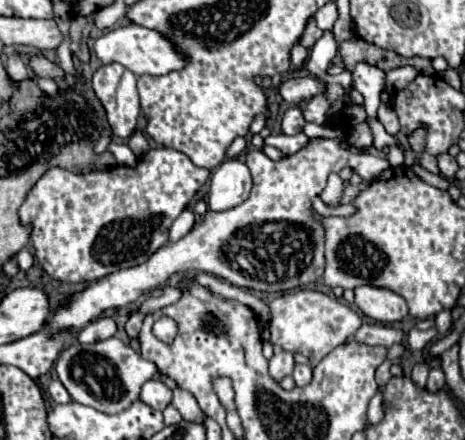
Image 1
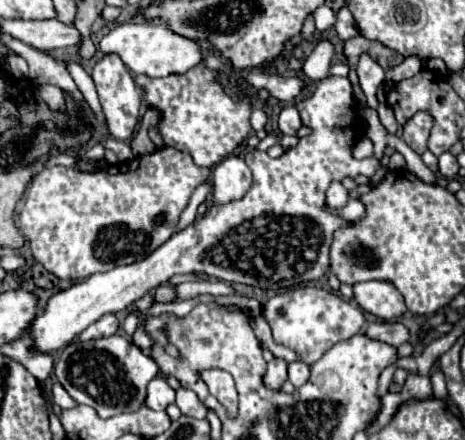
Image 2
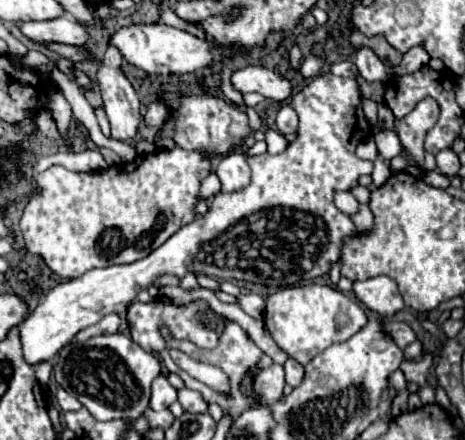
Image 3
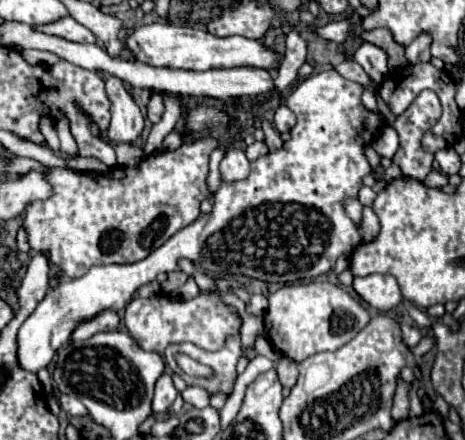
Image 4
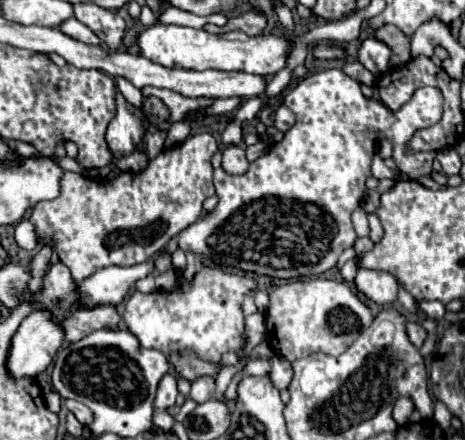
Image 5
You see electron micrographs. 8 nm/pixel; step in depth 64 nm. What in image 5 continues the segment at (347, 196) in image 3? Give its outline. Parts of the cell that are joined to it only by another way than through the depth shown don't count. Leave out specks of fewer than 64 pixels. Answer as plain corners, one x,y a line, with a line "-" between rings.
358,206
352,212
352,222
354,222
354,230
358,236
368,236
368,218
366,218
366,212
362,206

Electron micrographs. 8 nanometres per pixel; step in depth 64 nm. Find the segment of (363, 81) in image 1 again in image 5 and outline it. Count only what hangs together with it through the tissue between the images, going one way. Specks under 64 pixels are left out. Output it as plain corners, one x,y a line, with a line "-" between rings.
366,38
358,50
358,62
380,80
390,70
390,54
392,50
386,44
380,44
376,38

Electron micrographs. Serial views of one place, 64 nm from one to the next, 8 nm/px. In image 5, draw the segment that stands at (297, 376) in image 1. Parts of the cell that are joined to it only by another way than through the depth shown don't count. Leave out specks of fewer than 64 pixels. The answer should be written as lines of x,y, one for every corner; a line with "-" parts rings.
274,356
272,358
272,382
276,384
276,388
288,388
290,382
292,382
292,376
294,376
294,370
292,370
292,364
288,360
284,360
284,356

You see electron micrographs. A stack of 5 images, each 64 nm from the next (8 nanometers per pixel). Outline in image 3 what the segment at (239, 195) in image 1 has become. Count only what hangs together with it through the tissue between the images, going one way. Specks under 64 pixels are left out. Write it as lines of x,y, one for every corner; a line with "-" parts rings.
230,152
224,158
220,158
216,166
216,174
220,178
220,192
232,194
250,184
250,166
246,162
246,156
240,152

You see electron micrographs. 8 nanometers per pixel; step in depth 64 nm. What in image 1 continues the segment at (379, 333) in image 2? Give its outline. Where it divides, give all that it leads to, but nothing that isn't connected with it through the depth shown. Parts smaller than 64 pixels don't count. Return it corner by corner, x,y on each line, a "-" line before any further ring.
364,324
358,328
358,332
352,336
358,344
368,344
368,346
392,346
396,342
404,340
404,332
384,326
384,324

